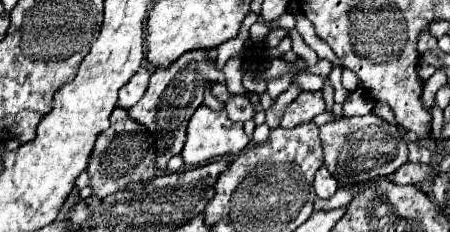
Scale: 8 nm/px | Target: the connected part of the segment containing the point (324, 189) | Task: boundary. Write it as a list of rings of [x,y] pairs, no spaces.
[[[325,165],[315,173],[313,185],[315,185],[317,197],[321,197],[321,199],[329,199],[339,189],[339,183],[335,181],[335,177],[331,177],[331,173],[325,169]]]

